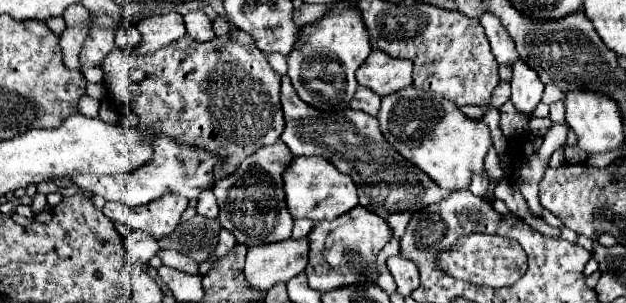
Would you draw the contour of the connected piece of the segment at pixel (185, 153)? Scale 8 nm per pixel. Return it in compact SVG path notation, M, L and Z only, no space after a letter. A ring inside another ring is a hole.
M159 135L153 141L153 161L149 161L147 165L141 165L133 173L127 173L127 175L83 173L83 175L73 175L71 181L79 185L81 189L87 189L95 195L105 197L107 201L121 201L129 207L137 207L137 205L145 205L167 193L179 193L187 199L197 199L203 189L213 185L213 165L215 163L217 163L217 157L213 157L211 153L197 149L197 147L179 145L171 137Z

